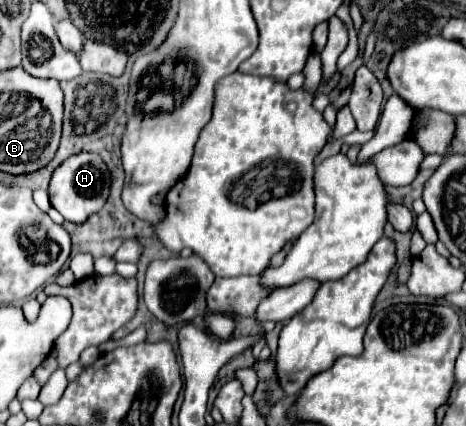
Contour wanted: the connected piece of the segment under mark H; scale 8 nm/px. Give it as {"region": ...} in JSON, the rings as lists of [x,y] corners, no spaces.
{"region":[[[77,153],[77,155],[71,155],[67,161],[63,161],[61,167],[55,169],[49,185],[49,197],[51,197],[51,205],[67,221],[85,223],[93,213],[97,213],[105,205],[109,197],[109,189],[111,189],[111,173],[105,161],[101,159],[101,155]]]}

